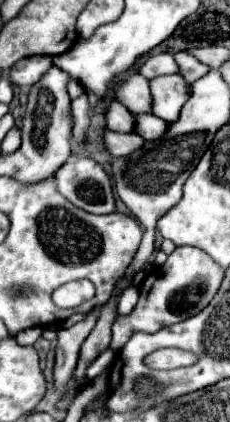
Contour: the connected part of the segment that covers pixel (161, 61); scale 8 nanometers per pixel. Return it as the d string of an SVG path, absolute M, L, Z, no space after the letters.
M154 54L154 56L146 58L146 62L140 66L138 72L150 80L150 78L162 76L162 74L176 74L178 68L176 68L172 54Z

